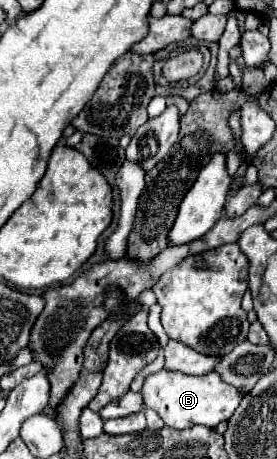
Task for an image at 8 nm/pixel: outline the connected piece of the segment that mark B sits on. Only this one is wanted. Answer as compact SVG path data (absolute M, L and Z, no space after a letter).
M157 371L145 377L141 395L143 407L153 409L171 429L187 429L189 425L215 427L233 415L243 397L233 387L227 387L227 383L223 383L219 375L215 375L215 371L205 375L179 375L175 371Z

